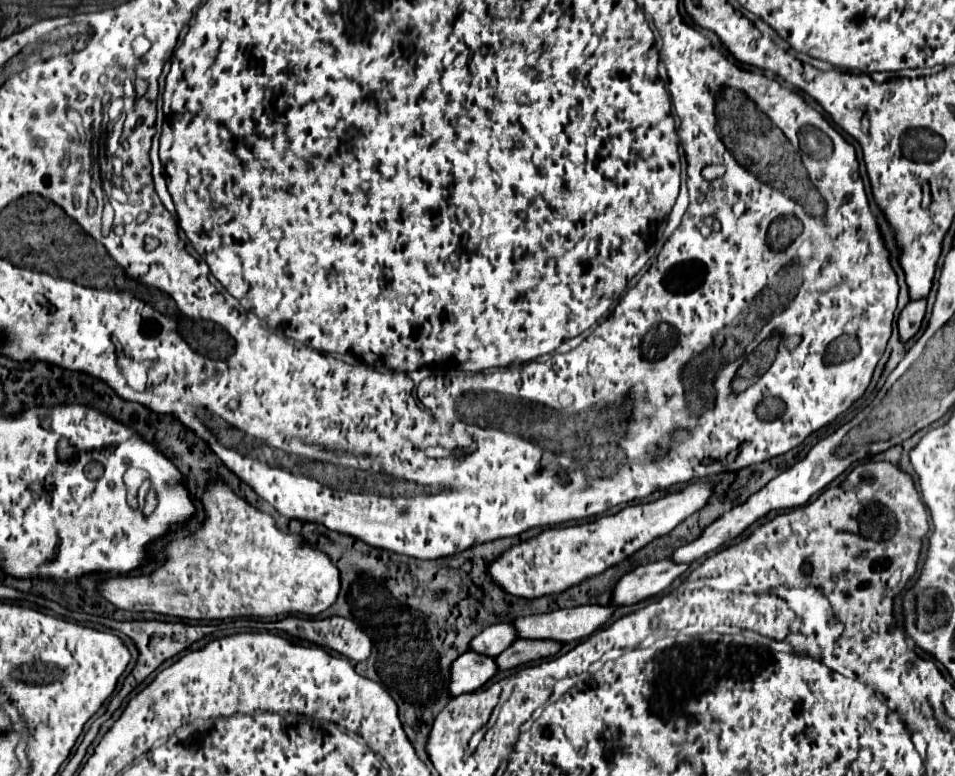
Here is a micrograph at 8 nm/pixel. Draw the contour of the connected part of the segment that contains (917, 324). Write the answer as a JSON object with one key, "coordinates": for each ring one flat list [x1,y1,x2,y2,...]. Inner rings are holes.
{"coordinates":[[924,299,910,301,902,309,902,313,898,317,898,333,900,333,900,341,902,343,906,343,908,339,912,339,920,331,924,313,926,313,926,301]]}

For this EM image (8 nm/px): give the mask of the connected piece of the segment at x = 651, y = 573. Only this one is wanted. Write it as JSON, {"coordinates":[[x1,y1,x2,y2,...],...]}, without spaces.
{"coordinates":[[670,559,636,567,616,583,610,603,614,603,614,607,620,607,620,605,636,605,640,601,646,601,668,589,672,581,678,575,682,575,686,569,688,565,676,565]]}

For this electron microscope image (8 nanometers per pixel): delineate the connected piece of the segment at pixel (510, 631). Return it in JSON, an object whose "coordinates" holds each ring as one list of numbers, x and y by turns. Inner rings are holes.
{"coordinates":[[496,623,496,625,490,625,486,631,482,631,480,635,476,635,470,641,470,649,480,655,496,657,514,641,516,641,516,631,512,623]]}

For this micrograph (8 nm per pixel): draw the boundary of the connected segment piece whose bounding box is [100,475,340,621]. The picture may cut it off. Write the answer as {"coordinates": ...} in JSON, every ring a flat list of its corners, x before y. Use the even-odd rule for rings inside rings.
{"coordinates":[[216,475,202,495,208,521,192,537,168,545,168,559,150,575,117,575,100,583,100,593,120,609,152,611,178,619,228,619,228,617,274,617,280,613,300,613,314,617,326,611,338,597,338,569,318,549,310,549,300,535,278,531,274,519,248,505]]}

